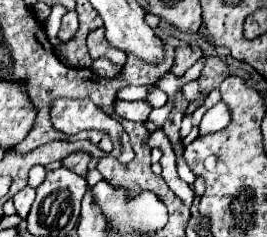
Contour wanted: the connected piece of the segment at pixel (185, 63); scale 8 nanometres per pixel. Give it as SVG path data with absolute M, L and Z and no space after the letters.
M198 45L178 47L176 49L176 61L174 61L174 67L170 71L174 75L184 75L196 63L196 59L200 59L200 55L202 55L202 49Z

